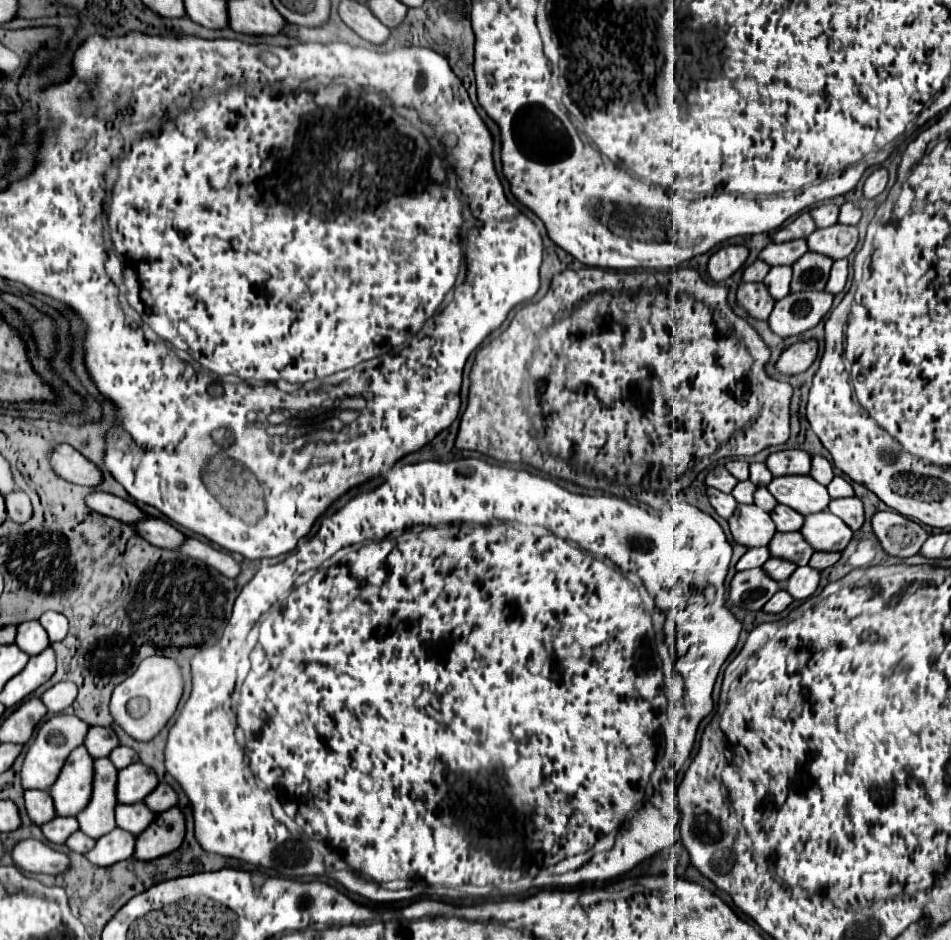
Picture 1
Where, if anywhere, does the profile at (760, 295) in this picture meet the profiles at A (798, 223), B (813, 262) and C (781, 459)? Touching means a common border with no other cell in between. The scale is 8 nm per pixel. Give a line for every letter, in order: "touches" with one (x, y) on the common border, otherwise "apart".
A: apart
B: apart
C: apart

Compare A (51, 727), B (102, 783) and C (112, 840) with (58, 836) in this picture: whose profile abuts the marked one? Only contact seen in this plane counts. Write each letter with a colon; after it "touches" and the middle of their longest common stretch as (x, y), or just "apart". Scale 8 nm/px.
A: apart
B: touches (78, 822)
C: apart

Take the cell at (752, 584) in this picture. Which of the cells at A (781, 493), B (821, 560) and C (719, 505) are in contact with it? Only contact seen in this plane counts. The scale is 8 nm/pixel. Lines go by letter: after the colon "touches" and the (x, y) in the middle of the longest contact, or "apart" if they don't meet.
A: apart
B: apart
C: apart

